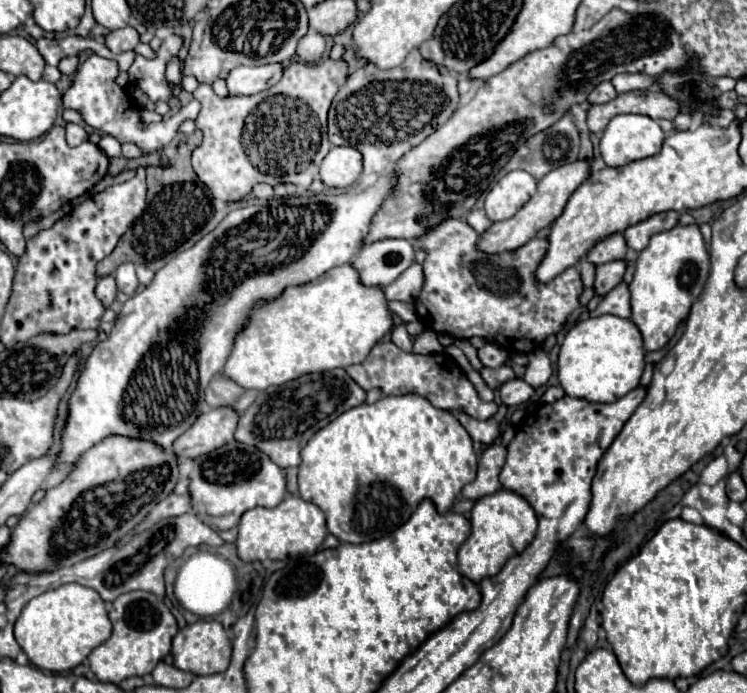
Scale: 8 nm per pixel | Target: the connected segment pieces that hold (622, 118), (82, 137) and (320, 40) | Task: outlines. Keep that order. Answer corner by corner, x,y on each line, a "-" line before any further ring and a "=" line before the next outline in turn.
616,115
602,133
600,155
608,167
656,155
666,139
658,121
646,115
=
66,123
66,141
70,147
76,147
84,141
88,141
88,133
82,125
76,125
76,123
=
308,31
300,41
298,41
298,49
296,55
298,59
302,59
304,63
316,63
322,55
324,55
326,43
324,37
316,31

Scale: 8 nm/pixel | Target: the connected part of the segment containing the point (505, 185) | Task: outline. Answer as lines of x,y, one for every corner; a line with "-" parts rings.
526,171
506,173
486,195
486,213
492,221
504,221
536,193
536,179

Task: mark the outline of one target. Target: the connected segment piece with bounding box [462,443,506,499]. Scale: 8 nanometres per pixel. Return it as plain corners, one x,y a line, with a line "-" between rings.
498,443
490,445
478,461
476,479
462,489
462,497
464,499
480,499
482,495
496,493
502,487
498,481
498,475
500,475
504,461
506,461
506,447
502,447

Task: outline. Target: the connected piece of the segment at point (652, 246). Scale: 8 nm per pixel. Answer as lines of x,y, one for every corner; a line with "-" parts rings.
678,225
650,237
648,247
636,259
636,273
630,283
630,319
640,329
646,351
658,351
674,337
678,323
686,319
692,303
702,293
708,273
710,257
698,225

